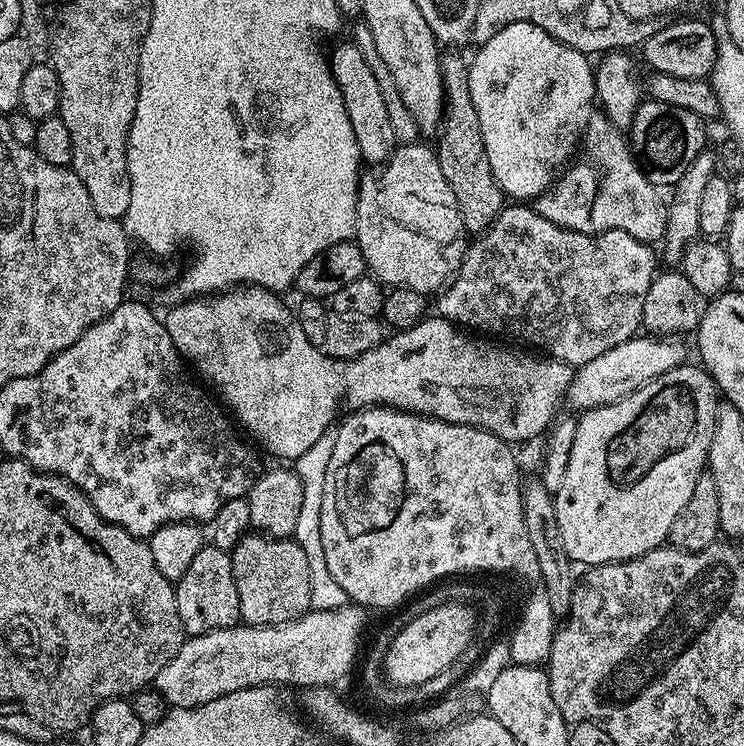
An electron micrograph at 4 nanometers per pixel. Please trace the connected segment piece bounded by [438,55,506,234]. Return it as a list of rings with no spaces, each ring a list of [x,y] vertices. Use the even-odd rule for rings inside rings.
[[[445,55],[440,61],[440,73],[444,76],[444,119],[438,132],[442,174],[446,174],[446,182],[450,190],[454,190],[454,198],[458,198],[465,233],[483,234],[505,208],[506,197],[494,178],[494,170],[490,170],[490,158],[486,158],[478,110],[474,110],[474,98],[470,98],[468,89],[466,60],[460,56]]]

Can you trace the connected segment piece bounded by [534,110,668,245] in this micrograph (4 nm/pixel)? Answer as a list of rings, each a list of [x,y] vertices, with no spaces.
[[[596,110],[584,127],[582,147],[578,155],[567,165],[566,171],[551,188],[535,197],[534,207],[538,214],[542,214],[542,218],[575,232],[595,234],[610,230],[626,230],[643,244],[655,245],[663,241],[668,213],[665,197],[660,197],[660,192],[661,189],[644,175],[644,170],[640,167],[625,133],[616,128],[614,122],[610,122],[610,118],[605,116],[603,111]]]

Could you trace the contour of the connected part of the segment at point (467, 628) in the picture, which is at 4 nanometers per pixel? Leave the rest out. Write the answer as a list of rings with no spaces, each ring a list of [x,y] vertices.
[[[446,604],[422,611],[396,636],[392,652],[388,652],[386,666],[388,672],[392,672],[392,681],[400,684],[421,684],[434,678],[438,670],[446,670],[446,666],[454,662],[454,658],[472,640],[476,622],[477,615],[467,604]]]

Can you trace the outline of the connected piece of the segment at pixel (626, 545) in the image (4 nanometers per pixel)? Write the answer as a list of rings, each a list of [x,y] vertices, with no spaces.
[[[681,363],[618,402],[579,413],[570,462],[566,462],[562,486],[554,494],[562,546],[566,546],[566,554],[577,565],[616,566],[667,541],[670,526],[674,526],[678,510],[686,506],[694,482],[705,475],[710,442],[714,438],[718,389],[703,367],[695,367]]]

